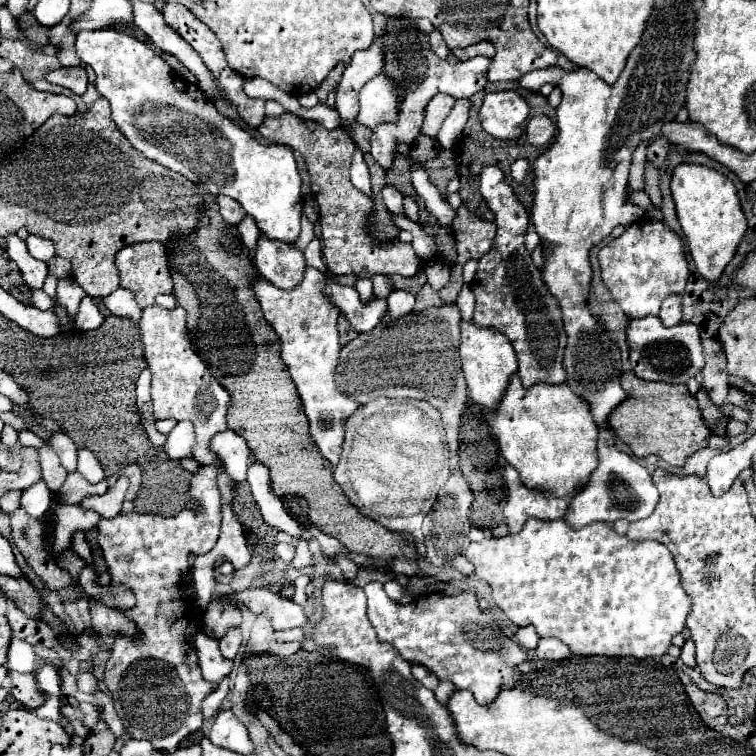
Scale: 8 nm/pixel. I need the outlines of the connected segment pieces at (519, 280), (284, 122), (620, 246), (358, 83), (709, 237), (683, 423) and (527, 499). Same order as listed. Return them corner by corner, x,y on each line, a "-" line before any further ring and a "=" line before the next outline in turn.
486,167
480,175
480,191
496,215
496,237
492,249
478,261
478,271
470,283
476,295
474,323
478,327
494,329
506,335
518,355
518,375
524,387
536,383
560,385
566,381
562,367
566,333
562,327
562,313
558,301
542,285
540,269
532,263
530,253
524,245
528,231
528,211
516,199
504,173
498,167
=
280,115
266,117
258,127
260,135
272,143
294,147
294,151
302,153
310,181
312,193
320,207
320,231
322,231
322,253
332,275
354,273
356,277
372,277
374,273
382,275
404,275
412,277
422,267
422,259
414,253
412,245
404,245
400,241
376,245
370,237
366,223
372,211
372,201
366,193
358,191
350,181
350,161
356,149
354,141
342,129
328,131
316,121
306,121
296,115
=
640,219
626,227
626,231
604,245
598,253
602,267
602,281
632,319
658,315
662,301
676,293
684,295
688,281
688,261
682,239
666,225
650,219
=
374,41
374,45
366,51
356,51
352,55
352,63
344,69
344,75
336,89
336,109
342,117
342,125
356,123
354,111
358,105
358,91
366,81
380,75
382,71
382,45
=
678,165
674,169
670,189
676,203
678,221
688,239
696,269
706,281
716,285
722,271
736,255
736,249
748,229
748,221
740,207
736,187
728,177
714,169
702,165
=
626,371
620,377
620,383
628,397
612,411
610,427
636,457
658,455
666,463
682,467
692,453
708,447
706,439
712,435
712,429
702,419
698,403
686,385
646,383
644,379
638,379
634,371
=
506,465
504,469
504,481
508,483
508,499
502,507
502,513
506,517
510,533
518,533
524,527
526,517
538,517
544,521
564,517
570,499
554,499
554,497
548,499
540,491
526,489
518,481
516,469
512,469
510,465

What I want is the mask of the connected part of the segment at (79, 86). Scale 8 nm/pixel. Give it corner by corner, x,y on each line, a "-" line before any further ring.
60,67
56,71
50,71
46,75
46,81
54,85
62,85
76,95
84,95
88,87
88,77
82,67

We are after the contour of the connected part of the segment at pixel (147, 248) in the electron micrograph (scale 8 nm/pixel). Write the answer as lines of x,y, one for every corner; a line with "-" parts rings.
148,241
148,243
134,243
126,245
116,253
116,265
120,269
120,287
130,289
136,295
138,305
150,307
154,305
154,297
160,293
172,293
172,279
168,271
168,257
162,243

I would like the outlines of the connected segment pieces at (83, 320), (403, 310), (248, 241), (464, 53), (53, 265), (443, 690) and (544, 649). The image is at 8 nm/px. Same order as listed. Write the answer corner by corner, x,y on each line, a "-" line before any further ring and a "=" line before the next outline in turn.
86,295
80,301
80,309
78,309
78,315
76,315
76,327
78,329
96,329
102,321
104,321
104,317
98,311
94,299
90,295
=
392,291
388,295
388,315
382,321
398,319
398,317
410,313
414,309
414,301
416,301
416,297
410,291
=
244,217
244,219
242,219
242,223
238,225
238,233
240,233
240,239
244,241
244,245
246,245
246,249
248,249
248,251
256,249
256,243
258,243
260,231
258,231
258,225
254,223
254,219
=
481,41
466,48
454,49
452,53
458,57
458,59
468,59
473,56
486,56
492,58
496,51
494,51
494,45
489,41
=
52,257
47,262
48,272
59,279
66,278
71,274
71,265
66,259
60,259
60,257
=
440,679
440,681
438,681
438,687
434,689
436,699
438,699
442,705
446,705
446,699
450,697
450,693
454,693
454,685
452,685
450,681
446,681
446,679
=
550,637
550,639
540,639
538,647
536,647
536,655
540,659
550,659
550,661
558,661
558,659
564,659
564,657
570,657
570,649
560,643
558,639

